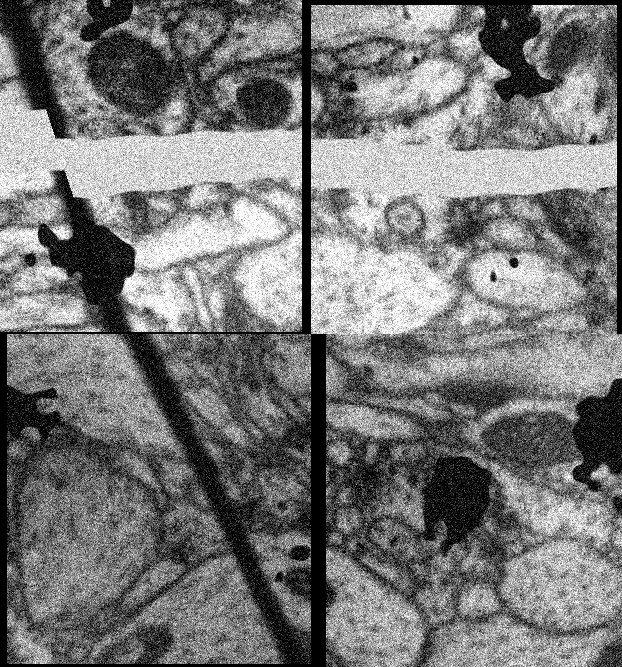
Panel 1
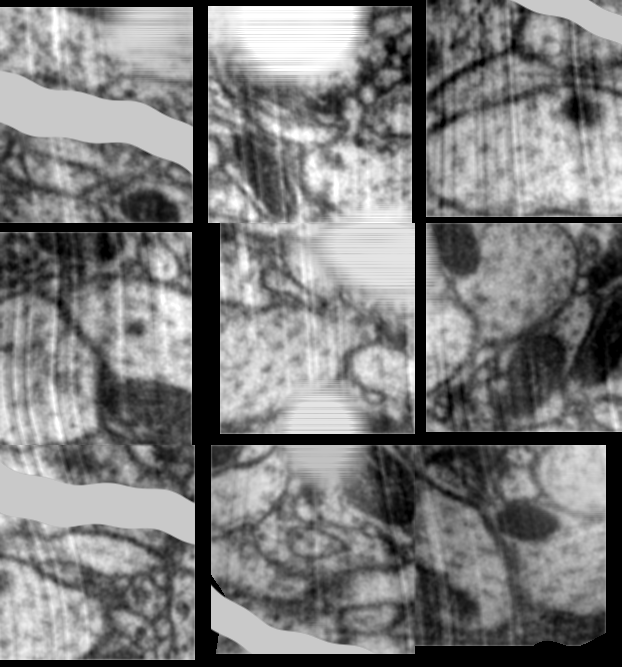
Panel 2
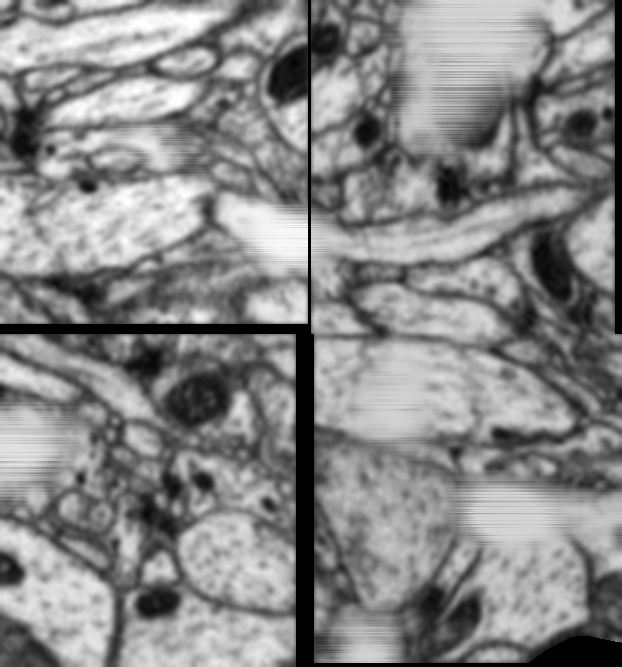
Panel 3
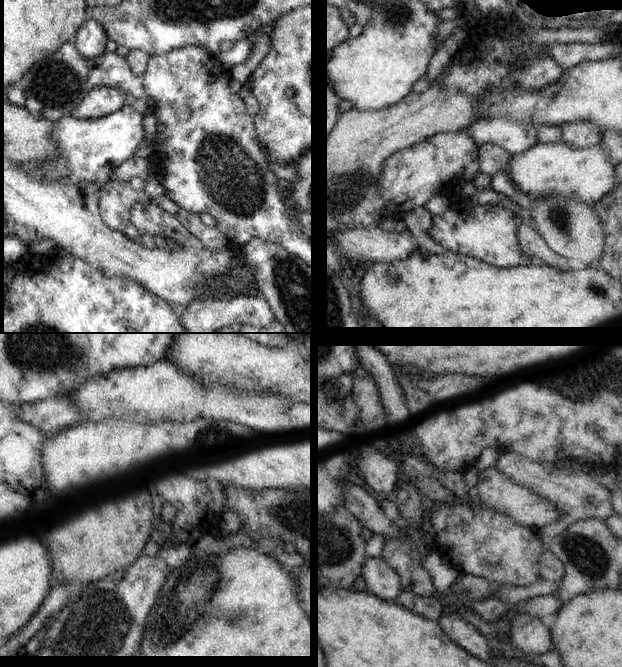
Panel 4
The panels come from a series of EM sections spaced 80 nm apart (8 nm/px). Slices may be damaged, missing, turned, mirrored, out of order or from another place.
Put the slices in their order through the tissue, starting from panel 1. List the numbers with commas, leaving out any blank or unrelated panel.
1, 3, 2, 4

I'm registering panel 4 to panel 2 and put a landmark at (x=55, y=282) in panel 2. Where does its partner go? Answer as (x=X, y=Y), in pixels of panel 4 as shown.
(x=274, y=552)

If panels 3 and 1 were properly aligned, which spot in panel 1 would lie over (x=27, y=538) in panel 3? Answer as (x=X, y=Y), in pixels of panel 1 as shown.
(x=340, y=563)

